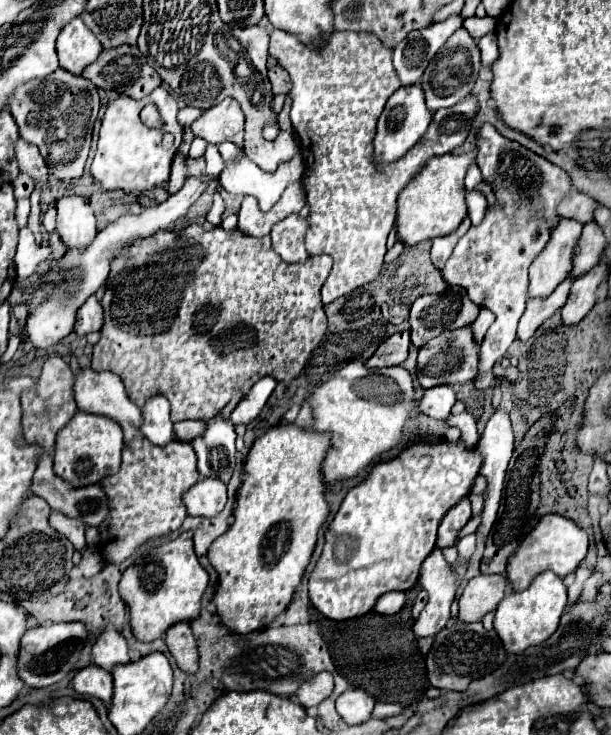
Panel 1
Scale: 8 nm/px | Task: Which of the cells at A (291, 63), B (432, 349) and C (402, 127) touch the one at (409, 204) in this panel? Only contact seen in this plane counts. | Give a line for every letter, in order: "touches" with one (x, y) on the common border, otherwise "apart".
A: touches (410, 181)
B: apart
C: apart

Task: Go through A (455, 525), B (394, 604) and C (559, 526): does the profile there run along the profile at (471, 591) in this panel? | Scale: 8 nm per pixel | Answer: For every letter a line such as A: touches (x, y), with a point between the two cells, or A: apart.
A: apart
B: apart
C: touches (509, 582)

